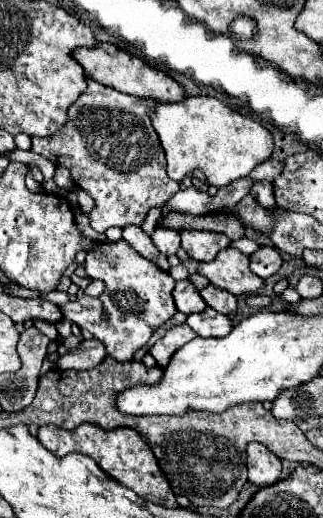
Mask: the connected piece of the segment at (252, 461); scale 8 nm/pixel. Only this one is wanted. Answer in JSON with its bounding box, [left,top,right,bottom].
[248,443,282,487]

